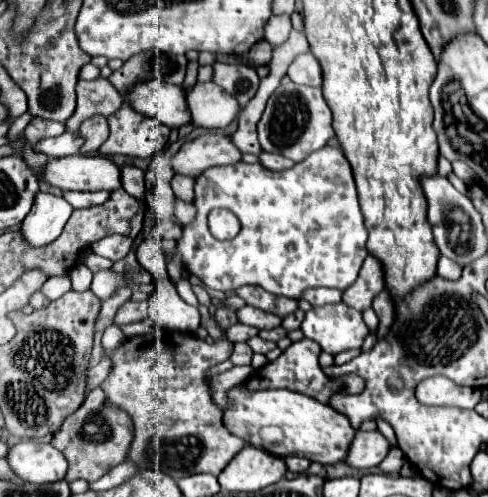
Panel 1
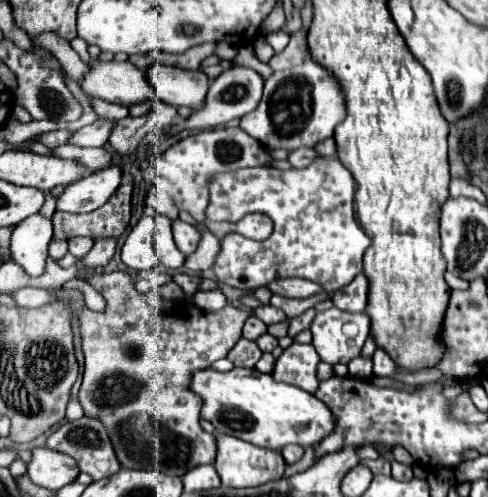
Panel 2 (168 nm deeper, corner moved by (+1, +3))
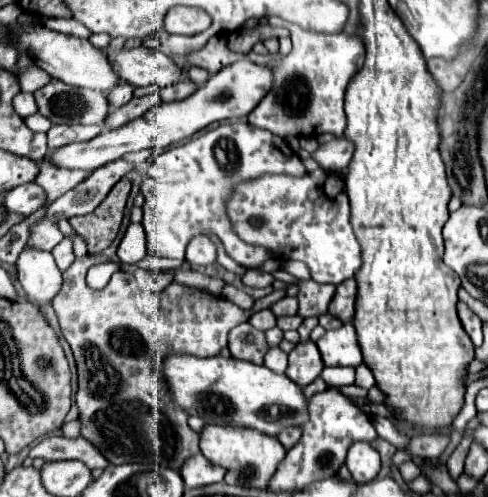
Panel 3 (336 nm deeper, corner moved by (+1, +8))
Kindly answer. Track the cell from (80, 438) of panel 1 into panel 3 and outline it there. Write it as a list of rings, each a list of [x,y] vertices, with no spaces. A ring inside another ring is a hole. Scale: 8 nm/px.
[[[50,436],[38,442],[30,450],[30,458],[44,458],[44,460],[82,460],[90,470],[92,468],[108,468],[110,462],[86,440],[84,436],[66,438],[66,436]]]

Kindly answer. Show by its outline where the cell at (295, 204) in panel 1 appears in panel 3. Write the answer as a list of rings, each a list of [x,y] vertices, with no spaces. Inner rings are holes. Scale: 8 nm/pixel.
[[[318,168],[306,176],[266,174],[244,180],[226,198],[226,214],[234,232],[246,244],[262,246],[282,260],[302,260],[310,268],[314,282],[340,284],[354,278],[362,266],[362,248],[350,224],[346,184],[338,172]],[[252,216],[262,218],[262,228],[250,226]]]

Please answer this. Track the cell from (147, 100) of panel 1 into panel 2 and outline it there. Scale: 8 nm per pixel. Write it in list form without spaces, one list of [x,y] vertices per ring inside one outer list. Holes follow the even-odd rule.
[[[92,59],[88,63],[88,71],[80,79],[80,89],[88,97],[104,99],[110,103],[122,103],[122,105],[136,105],[136,101],[146,101],[154,97],[154,89],[150,89],[150,83],[146,81],[144,71],[136,69],[130,61],[98,61]]]

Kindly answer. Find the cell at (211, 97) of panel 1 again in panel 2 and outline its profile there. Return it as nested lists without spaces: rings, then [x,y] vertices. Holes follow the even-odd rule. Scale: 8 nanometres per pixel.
[[[152,63],[146,69],[146,77],[148,83],[154,87],[156,97],[174,107],[186,105],[198,109],[208,91],[208,79],[200,69],[186,71],[180,67]]]

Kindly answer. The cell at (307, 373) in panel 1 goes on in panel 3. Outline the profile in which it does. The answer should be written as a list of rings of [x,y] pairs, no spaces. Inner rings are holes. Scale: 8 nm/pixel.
[[[300,340],[294,346],[294,350],[288,354],[286,376],[300,386],[308,386],[320,376],[322,368],[324,364],[318,346],[312,340]]]

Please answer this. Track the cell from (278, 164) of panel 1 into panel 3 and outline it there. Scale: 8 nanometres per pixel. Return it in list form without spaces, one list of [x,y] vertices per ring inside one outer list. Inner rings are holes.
[[[334,138],[328,144],[320,144],[318,150],[312,152],[312,158],[326,170],[336,170],[340,172],[342,168],[348,166],[352,158],[352,144],[344,138]]]

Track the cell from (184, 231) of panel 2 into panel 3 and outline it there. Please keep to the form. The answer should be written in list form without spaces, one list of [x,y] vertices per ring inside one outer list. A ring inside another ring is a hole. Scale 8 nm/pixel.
[[[194,236],[186,248],[186,260],[198,266],[212,264],[216,260],[216,246],[206,236]]]

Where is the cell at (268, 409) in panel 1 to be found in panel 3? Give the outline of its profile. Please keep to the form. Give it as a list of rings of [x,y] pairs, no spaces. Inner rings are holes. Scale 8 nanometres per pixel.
[[[174,354],[164,360],[164,376],[174,402],[190,414],[202,416],[208,424],[246,426],[278,436],[286,426],[304,426],[308,420],[308,398],[302,388],[266,366],[224,356],[198,358]]]

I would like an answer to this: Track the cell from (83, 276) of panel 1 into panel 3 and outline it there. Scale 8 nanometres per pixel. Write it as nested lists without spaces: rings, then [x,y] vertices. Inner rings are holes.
[[[64,238],[64,240],[52,250],[52,256],[54,256],[54,260],[56,260],[56,266],[64,272],[64,270],[74,262],[72,240],[70,240],[70,238]]]

